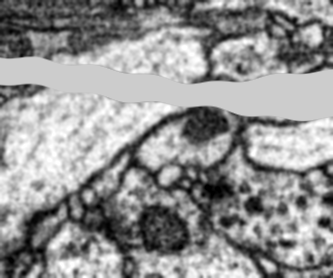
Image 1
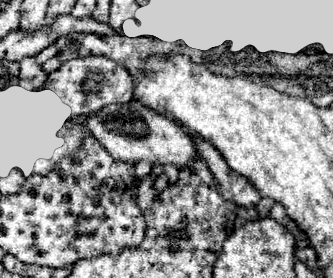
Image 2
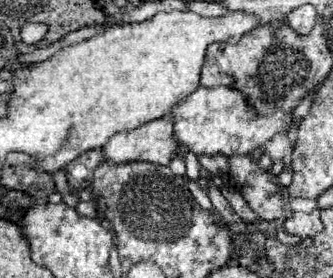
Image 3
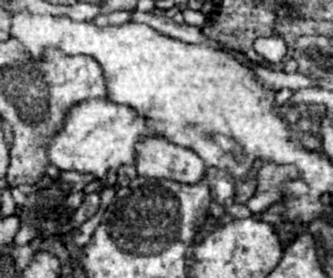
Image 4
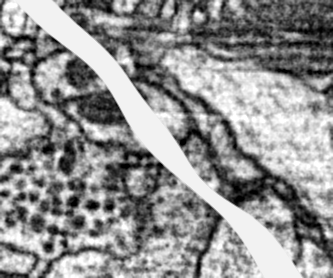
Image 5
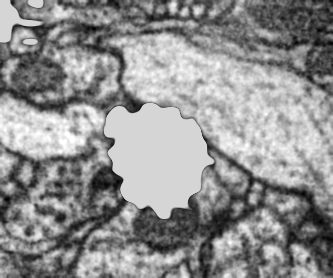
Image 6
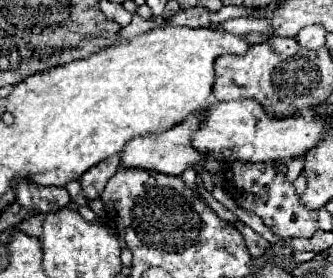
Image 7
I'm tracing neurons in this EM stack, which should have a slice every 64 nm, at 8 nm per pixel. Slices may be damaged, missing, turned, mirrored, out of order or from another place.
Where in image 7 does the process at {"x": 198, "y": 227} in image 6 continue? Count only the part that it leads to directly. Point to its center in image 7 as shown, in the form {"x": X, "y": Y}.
{"x": 198, "y": 252}

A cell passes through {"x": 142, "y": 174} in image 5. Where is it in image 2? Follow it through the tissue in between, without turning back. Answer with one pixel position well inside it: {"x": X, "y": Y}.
{"x": 144, "y": 198}

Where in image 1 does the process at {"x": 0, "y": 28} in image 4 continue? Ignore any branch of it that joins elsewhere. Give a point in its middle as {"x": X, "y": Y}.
{"x": 311, "y": 35}

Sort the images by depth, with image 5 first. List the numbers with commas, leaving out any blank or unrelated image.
5, 2, 1, 6, 7, 3, 4

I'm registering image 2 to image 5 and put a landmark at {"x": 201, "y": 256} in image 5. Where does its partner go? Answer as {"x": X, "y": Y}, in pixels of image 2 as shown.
{"x": 215, "y": 266}

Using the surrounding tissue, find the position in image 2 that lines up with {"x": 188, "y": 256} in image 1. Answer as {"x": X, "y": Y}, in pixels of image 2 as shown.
{"x": 151, "y": 262}

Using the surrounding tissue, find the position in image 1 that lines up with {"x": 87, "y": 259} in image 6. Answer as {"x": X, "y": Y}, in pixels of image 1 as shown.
{"x": 245, "y": 275}

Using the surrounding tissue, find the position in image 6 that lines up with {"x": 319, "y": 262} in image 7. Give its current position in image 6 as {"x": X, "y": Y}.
{"x": 13, "y": 262}

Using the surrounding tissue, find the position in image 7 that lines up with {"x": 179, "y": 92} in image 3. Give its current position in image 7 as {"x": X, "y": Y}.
{"x": 190, "y": 104}

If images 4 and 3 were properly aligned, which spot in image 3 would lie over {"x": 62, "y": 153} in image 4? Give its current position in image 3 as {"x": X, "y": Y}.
{"x": 241, "y": 141}

